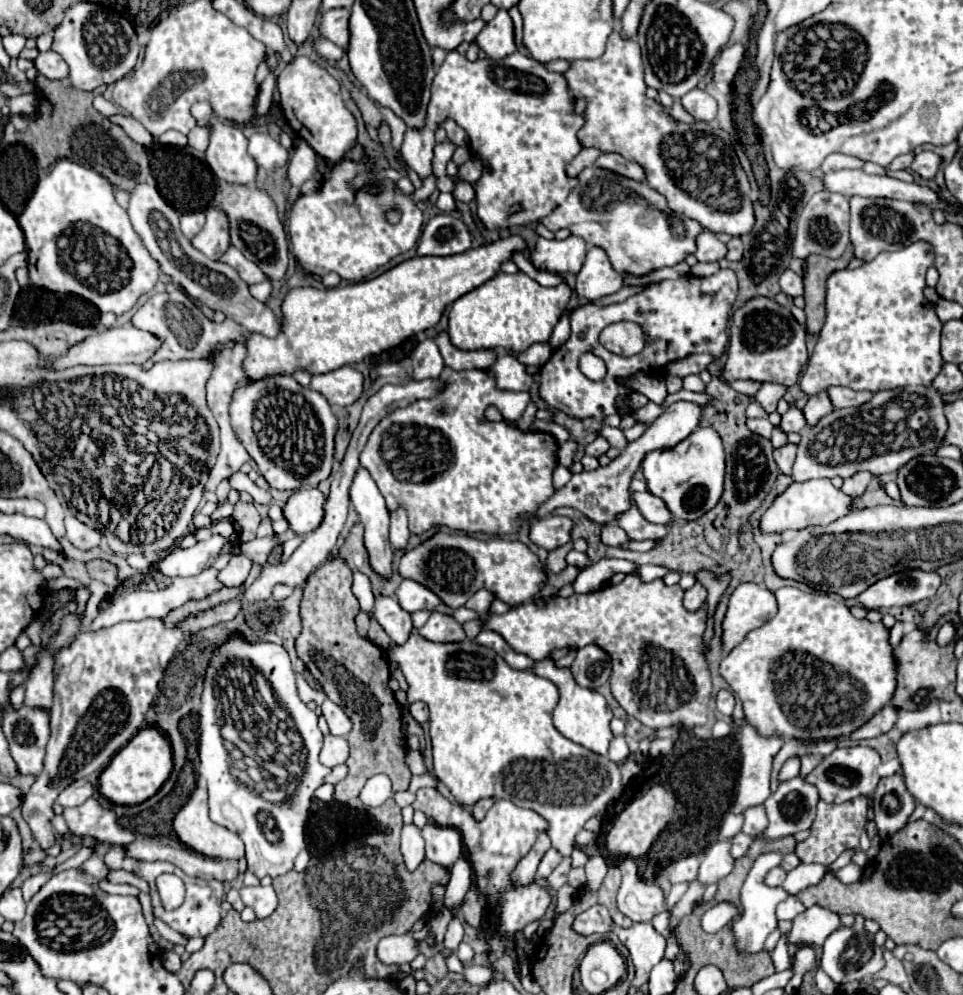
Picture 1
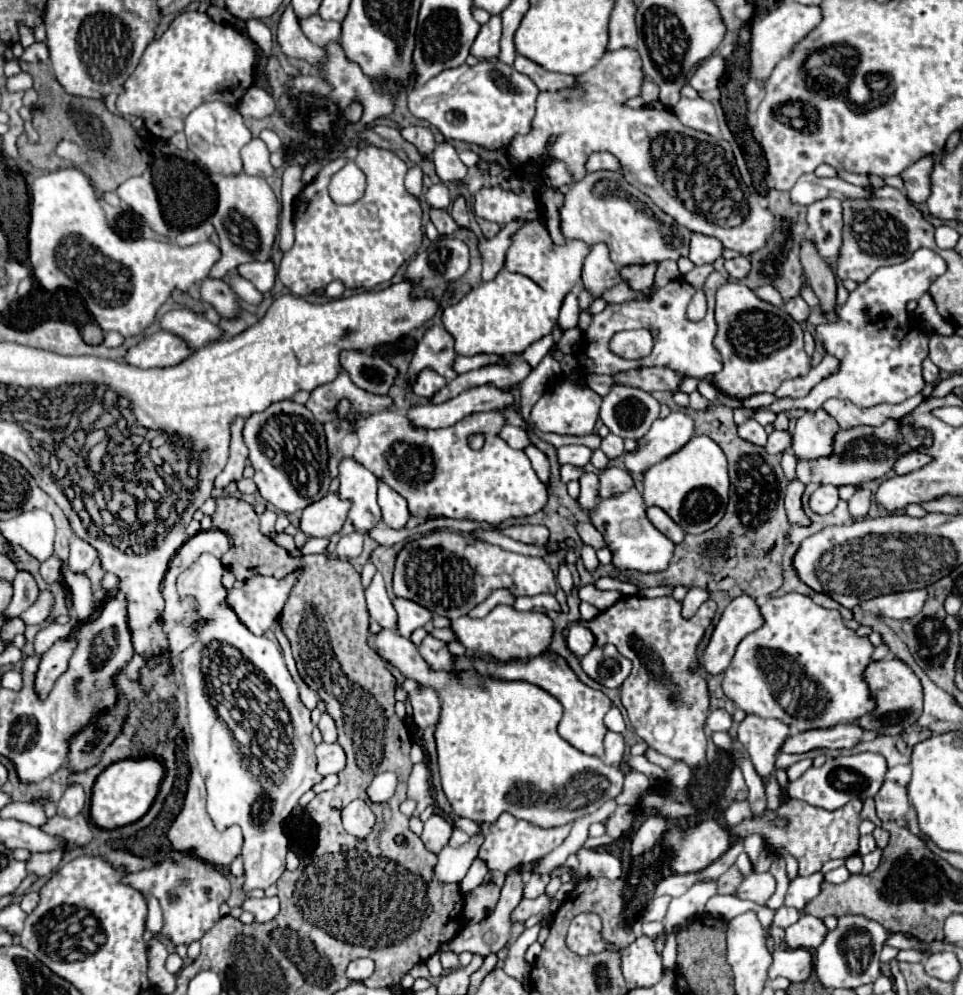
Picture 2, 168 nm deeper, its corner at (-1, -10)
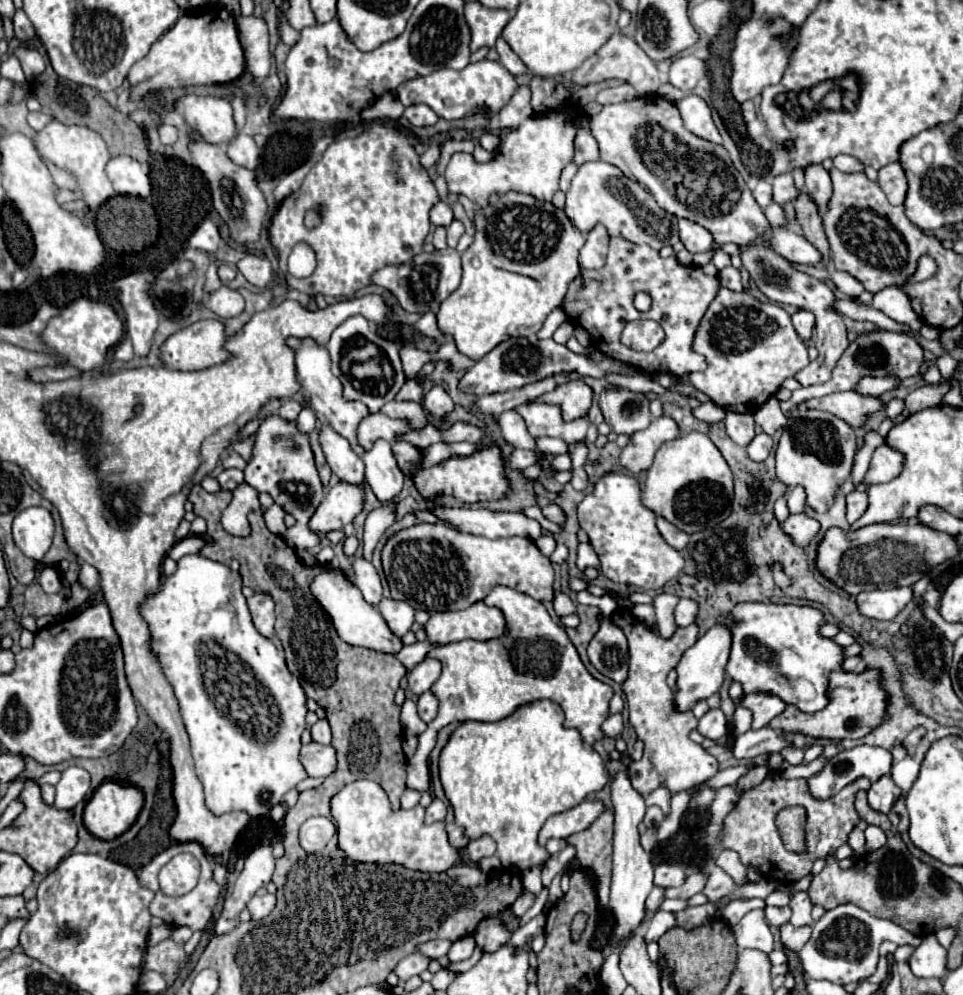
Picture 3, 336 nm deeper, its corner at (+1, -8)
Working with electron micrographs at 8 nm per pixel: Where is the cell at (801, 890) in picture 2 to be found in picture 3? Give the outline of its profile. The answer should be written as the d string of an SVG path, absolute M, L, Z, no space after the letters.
M805 891L795 893L791 903L789 903L789 907L793 909L793 917L791 917L793 925L813 925L813 919L811 919L811 901L809 901Z

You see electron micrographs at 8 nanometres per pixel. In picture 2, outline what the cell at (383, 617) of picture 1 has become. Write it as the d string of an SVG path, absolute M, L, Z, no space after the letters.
M375 573L371 585L365 589L367 609L371 619L375 619L383 629L397 629L397 611L393 609L393 603L385 591L383 577Z

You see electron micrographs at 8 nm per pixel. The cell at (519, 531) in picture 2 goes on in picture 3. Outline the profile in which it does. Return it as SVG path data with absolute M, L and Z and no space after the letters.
M445 505L433 507L431 513L437 519L451 523L455 529L459 529L463 533L483 535L489 539L521 535L521 537L529 537L535 541L541 535L541 525L533 519L527 519L523 513L489 511L483 507L477 507L477 509L473 509L473 507L445 507Z

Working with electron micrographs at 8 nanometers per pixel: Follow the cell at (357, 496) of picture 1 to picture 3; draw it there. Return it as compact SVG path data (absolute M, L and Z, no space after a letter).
M321 421L319 425L319 445L323 449L323 455L331 467L331 471L347 483L361 485L365 479L365 467L361 457L351 449L347 439L343 439L337 431L331 429L327 421Z

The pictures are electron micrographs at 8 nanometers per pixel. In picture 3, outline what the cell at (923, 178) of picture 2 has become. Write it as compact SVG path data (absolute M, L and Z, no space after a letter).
M889 163L887 167L881 167L877 183L891 205L903 205L907 193L907 177L899 163Z

